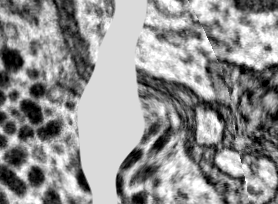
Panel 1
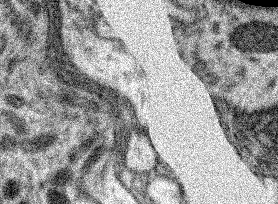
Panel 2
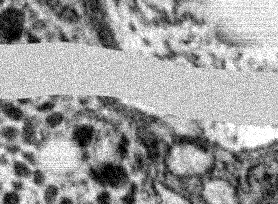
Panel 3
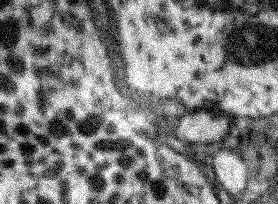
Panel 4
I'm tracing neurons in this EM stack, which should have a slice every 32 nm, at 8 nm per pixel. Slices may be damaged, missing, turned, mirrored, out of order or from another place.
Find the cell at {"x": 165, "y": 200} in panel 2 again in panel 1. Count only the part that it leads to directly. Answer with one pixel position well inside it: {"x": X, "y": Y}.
{"x": 229, "y": 160}

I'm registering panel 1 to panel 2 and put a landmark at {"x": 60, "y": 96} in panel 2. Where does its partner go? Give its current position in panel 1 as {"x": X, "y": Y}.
{"x": 70, "y": 85}

